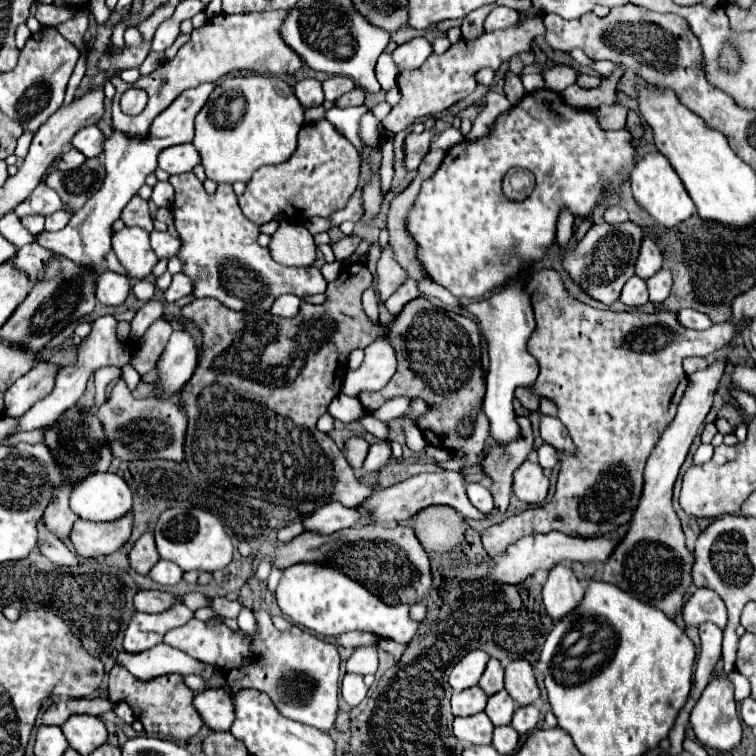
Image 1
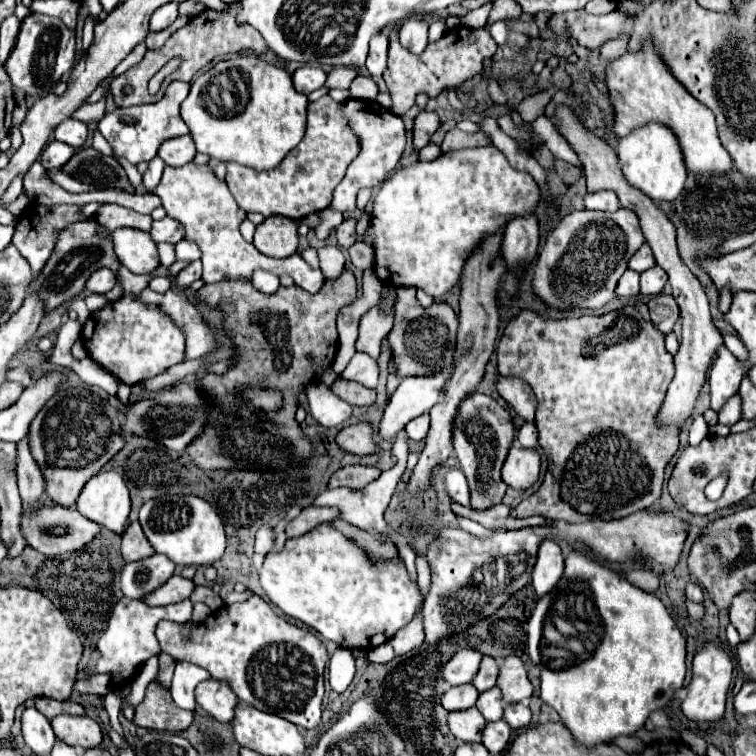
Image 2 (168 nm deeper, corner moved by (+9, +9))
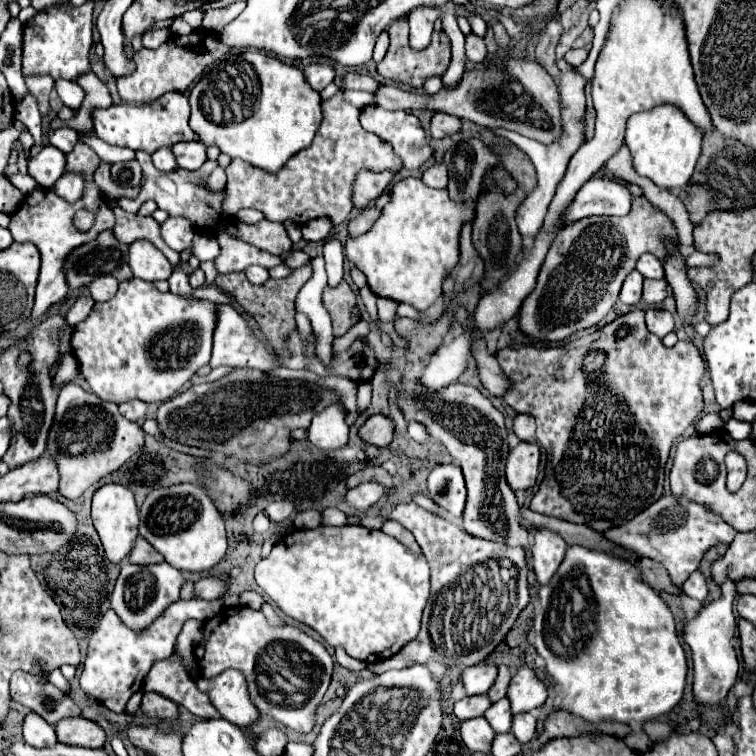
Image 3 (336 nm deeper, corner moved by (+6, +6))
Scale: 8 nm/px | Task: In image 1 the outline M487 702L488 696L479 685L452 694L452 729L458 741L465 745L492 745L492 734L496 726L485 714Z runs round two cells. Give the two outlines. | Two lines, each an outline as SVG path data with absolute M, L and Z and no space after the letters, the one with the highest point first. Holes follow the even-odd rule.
M479 685L452 694L450 700L454 717L479 714L479 712L485 711L487 702L488 696L479 688Z
M485 711L473 716L454 717L453 735L465 745L492 745L493 726Z

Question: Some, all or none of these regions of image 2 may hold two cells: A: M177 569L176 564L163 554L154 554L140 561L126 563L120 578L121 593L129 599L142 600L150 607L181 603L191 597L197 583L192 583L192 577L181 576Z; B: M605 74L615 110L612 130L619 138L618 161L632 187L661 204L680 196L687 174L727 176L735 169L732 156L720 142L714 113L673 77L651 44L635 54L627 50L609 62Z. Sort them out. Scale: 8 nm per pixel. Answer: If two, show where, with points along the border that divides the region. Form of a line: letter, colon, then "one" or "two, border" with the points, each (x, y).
A: two, border (177, 572), (173, 573), (159, 587), (148, 592), (142, 599)
B: two, border (619, 138), (648, 122), (663, 124), (679, 144), (687, 173)

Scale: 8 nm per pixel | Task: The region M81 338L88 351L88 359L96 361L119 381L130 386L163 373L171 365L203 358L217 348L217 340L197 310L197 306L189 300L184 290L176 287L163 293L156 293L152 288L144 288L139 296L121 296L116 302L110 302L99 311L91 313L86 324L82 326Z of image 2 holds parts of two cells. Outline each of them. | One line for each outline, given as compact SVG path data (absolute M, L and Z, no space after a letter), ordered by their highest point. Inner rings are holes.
M173 287L163 293L156 293L152 288L144 288L139 293L139 298L146 305L155 306L163 314L167 314L183 330L185 360L198 360L217 348L217 340L209 325L184 290Z
M121 296L116 302L91 313L82 326L81 338L88 351L88 359L96 361L130 386L185 361L183 330L167 314L143 303L139 296Z

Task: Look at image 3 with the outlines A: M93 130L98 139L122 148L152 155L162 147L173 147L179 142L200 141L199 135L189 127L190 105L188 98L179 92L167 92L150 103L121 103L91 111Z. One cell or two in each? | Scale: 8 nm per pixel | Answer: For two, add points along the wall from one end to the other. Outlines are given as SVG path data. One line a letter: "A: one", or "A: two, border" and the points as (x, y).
A: one

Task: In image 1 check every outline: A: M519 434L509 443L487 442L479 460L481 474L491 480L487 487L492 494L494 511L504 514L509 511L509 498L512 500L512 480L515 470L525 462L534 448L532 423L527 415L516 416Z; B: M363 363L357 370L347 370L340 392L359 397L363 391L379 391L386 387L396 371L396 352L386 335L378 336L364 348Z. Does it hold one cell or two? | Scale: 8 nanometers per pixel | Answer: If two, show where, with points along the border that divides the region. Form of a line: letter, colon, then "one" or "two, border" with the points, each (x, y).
A: one
B: one

